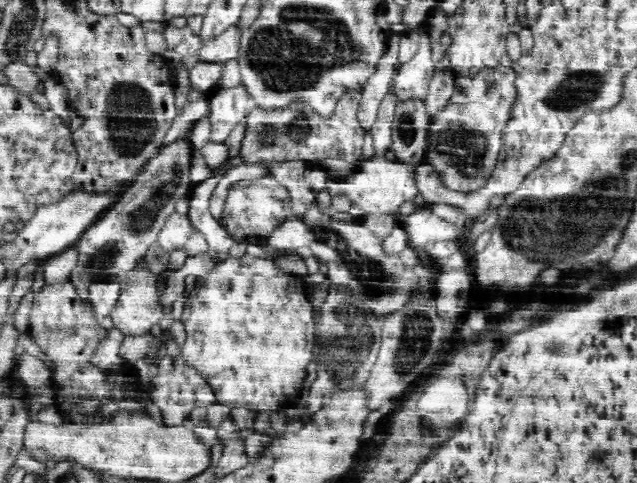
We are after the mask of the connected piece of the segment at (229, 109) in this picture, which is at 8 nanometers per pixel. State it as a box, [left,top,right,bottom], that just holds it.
[208,82,253,141]

